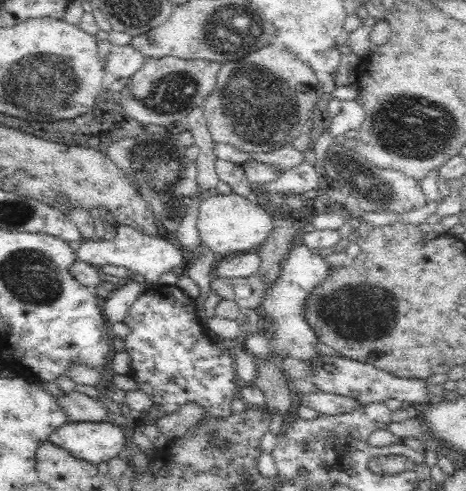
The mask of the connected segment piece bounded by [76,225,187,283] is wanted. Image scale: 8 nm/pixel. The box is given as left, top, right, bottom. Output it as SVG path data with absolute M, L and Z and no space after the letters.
M120 225L114 240L96 241L93 239L83 240L76 249L76 257L94 267L100 268L106 265L122 266L144 277L148 283L156 281L162 274L172 271L183 271L187 266L182 248L171 237L150 237L130 227Z

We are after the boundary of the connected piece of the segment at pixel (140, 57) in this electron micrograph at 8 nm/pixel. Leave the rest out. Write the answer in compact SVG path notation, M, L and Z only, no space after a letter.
M113 44L111 52L105 58L103 67L105 72L112 74L116 80L122 80L122 78L131 78L135 72L138 72L146 59L146 56L131 45Z

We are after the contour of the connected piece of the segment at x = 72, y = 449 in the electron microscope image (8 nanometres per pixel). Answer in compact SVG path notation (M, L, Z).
M108 421L68 422L57 428L49 441L72 456L96 465L116 458L128 445L124 430Z

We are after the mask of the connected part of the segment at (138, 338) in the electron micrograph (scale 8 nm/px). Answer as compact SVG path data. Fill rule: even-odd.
M164 285L146 291L130 308L123 322L128 325L125 350L132 358L130 376L136 381L138 389L147 394L153 402L153 407L139 416L146 419L160 418L170 412L176 412L188 402L199 404L208 415L218 419L231 415L231 402L242 385L235 374L234 359L228 350L212 347L207 331L196 315L194 300L178 286Z

